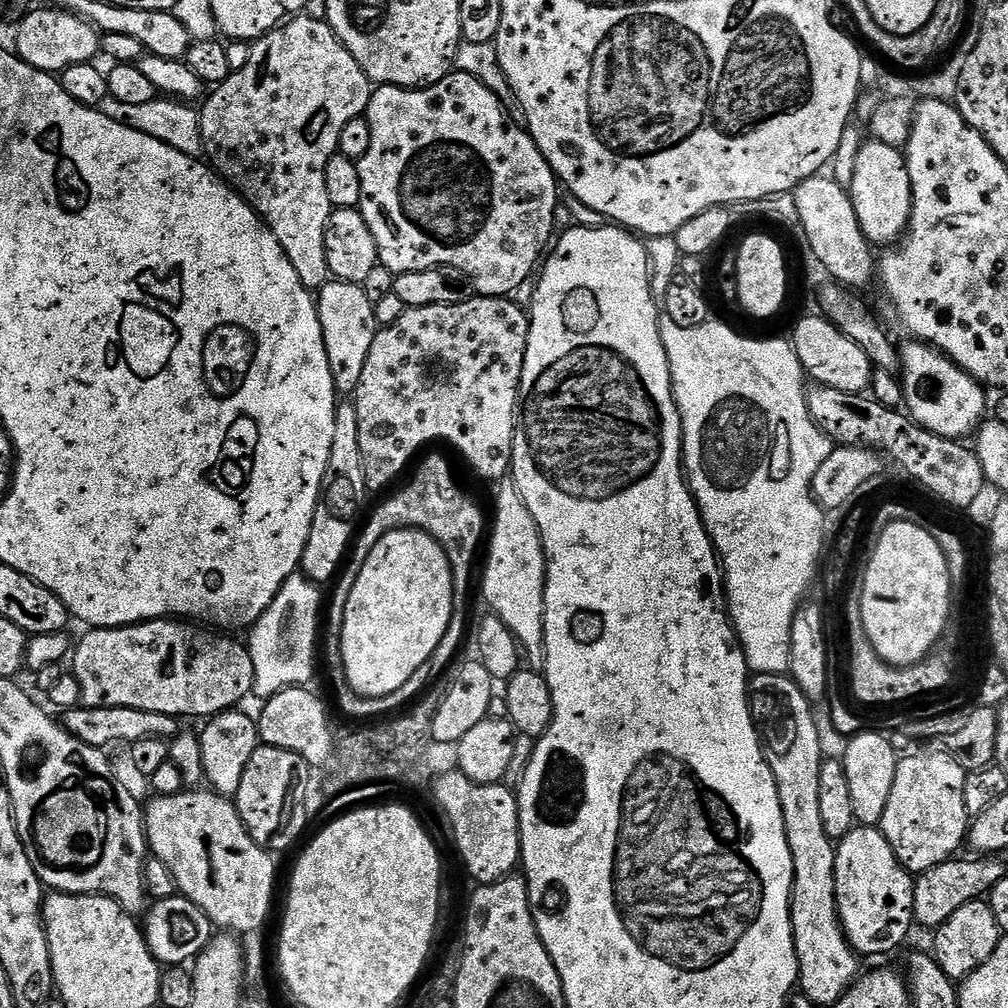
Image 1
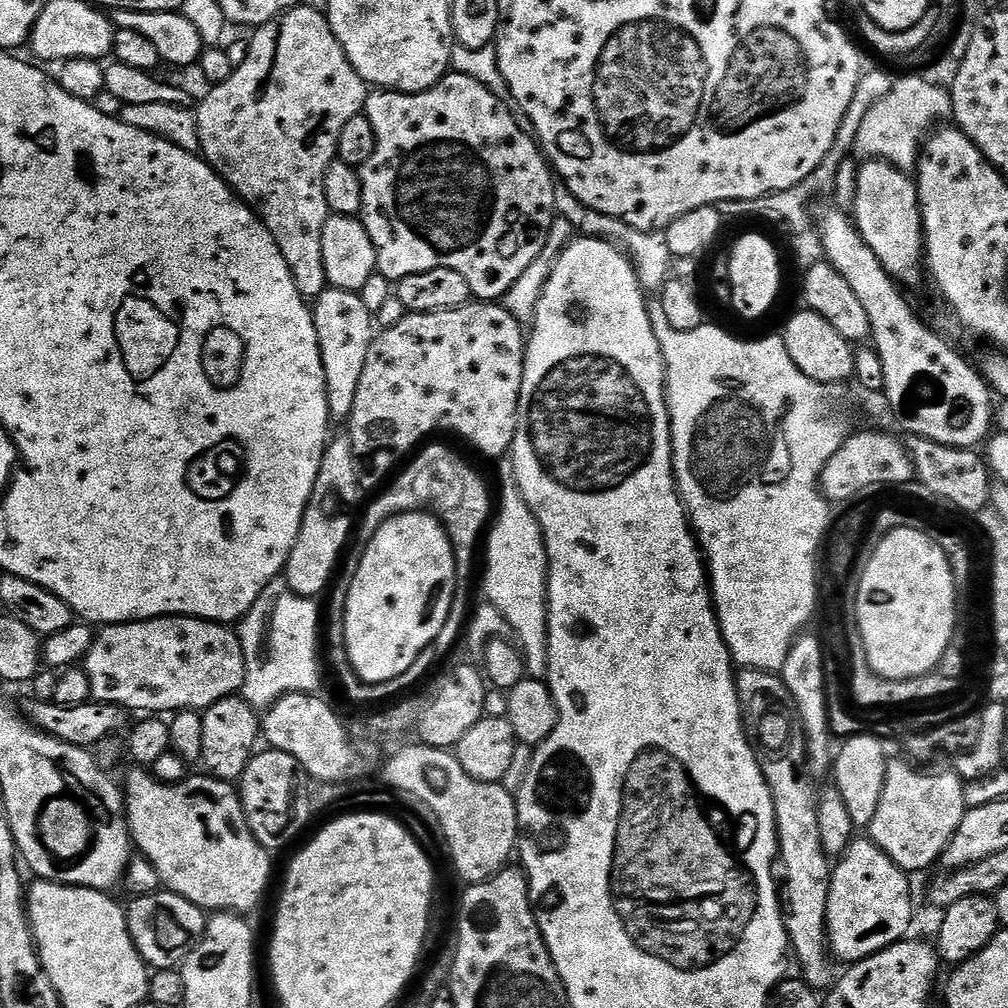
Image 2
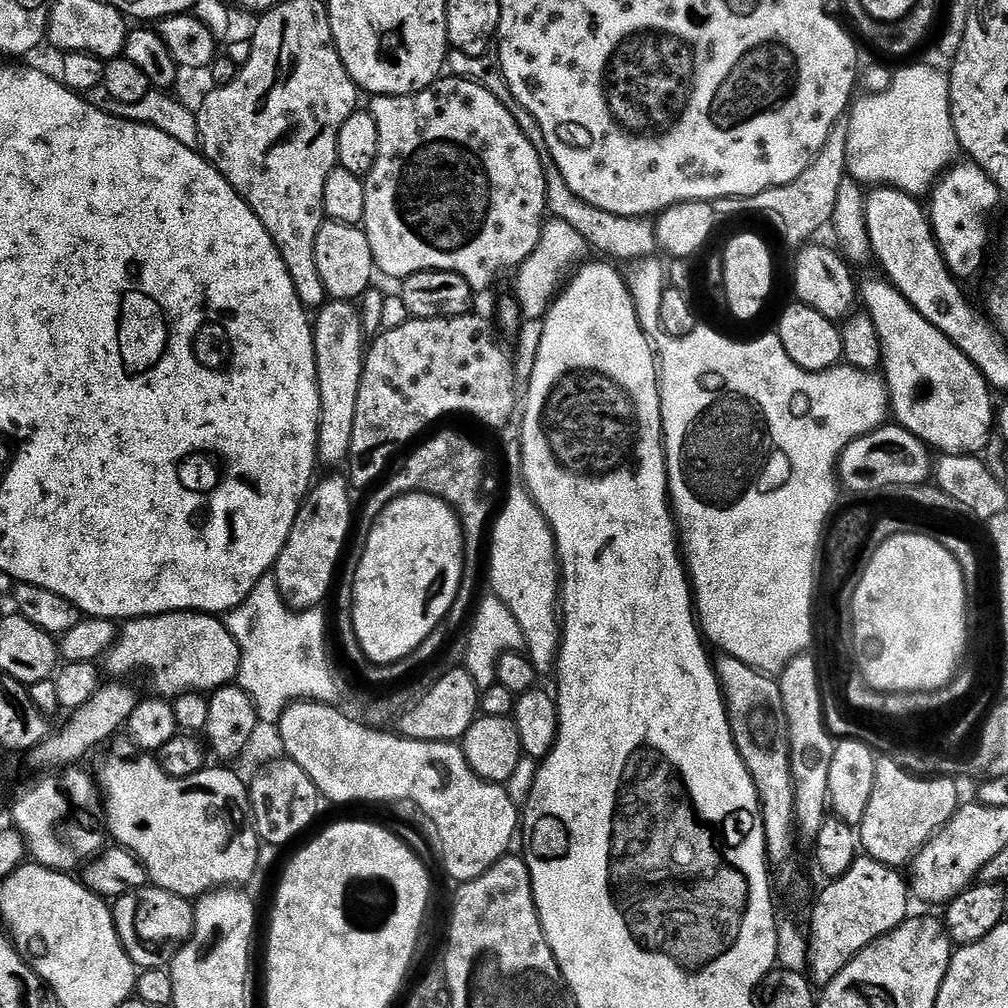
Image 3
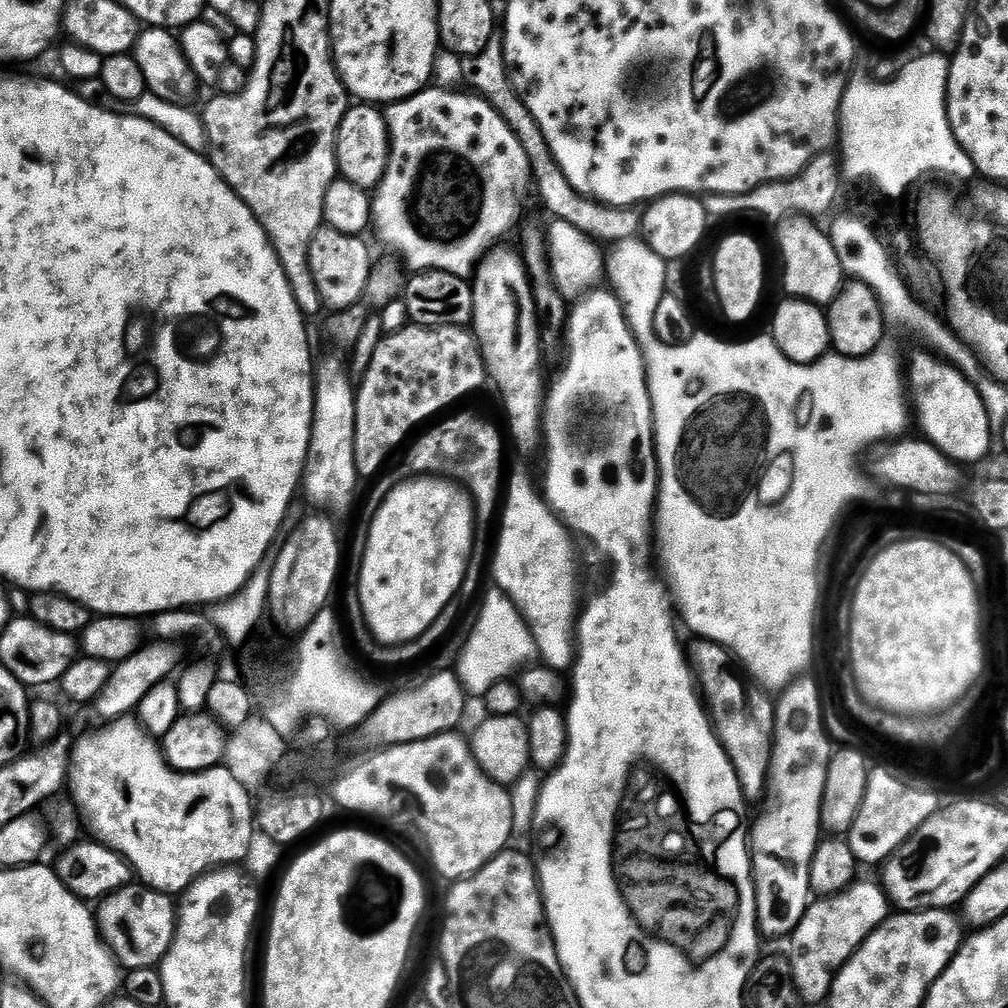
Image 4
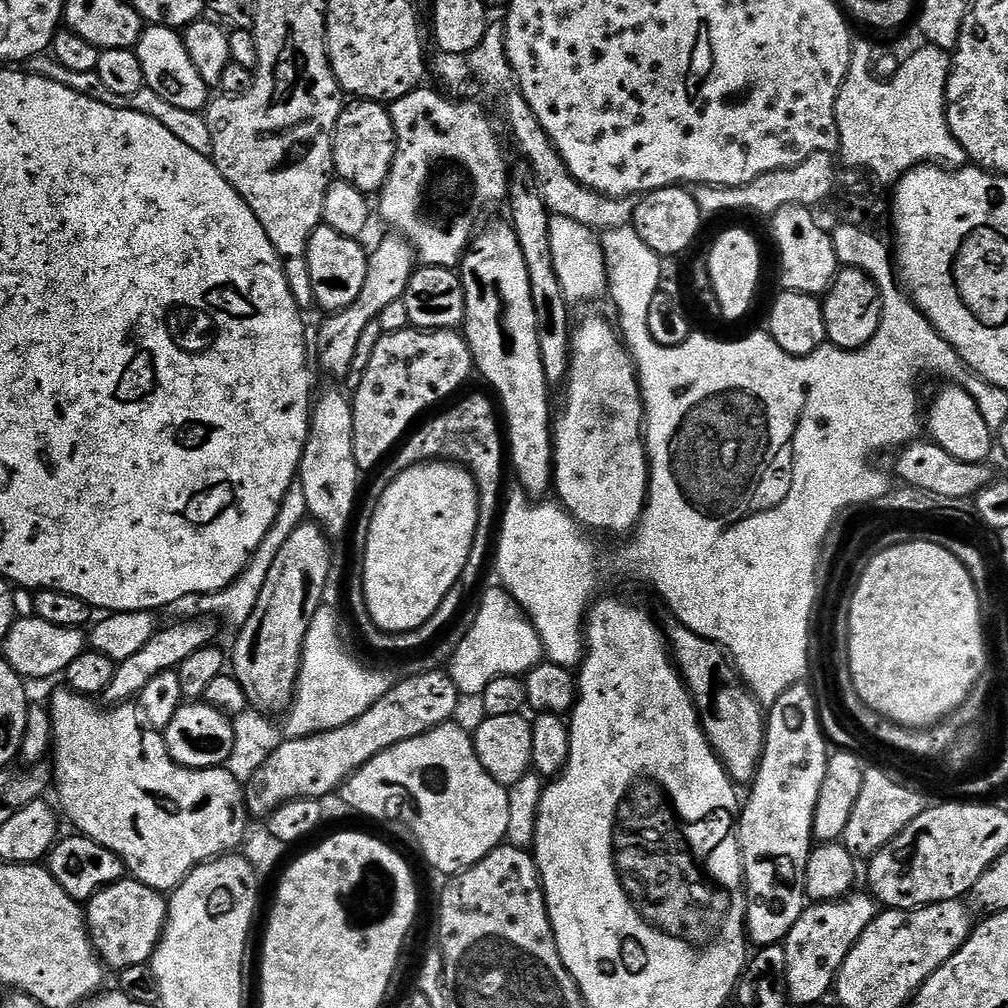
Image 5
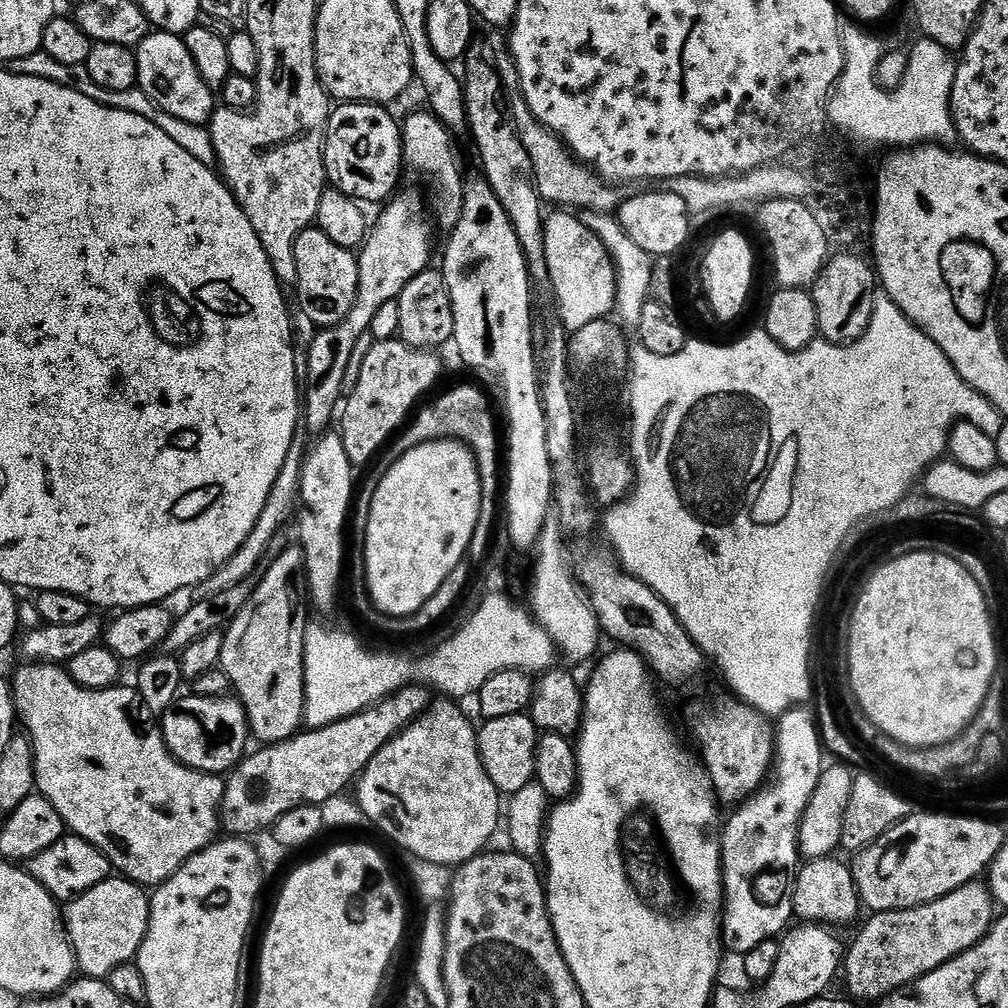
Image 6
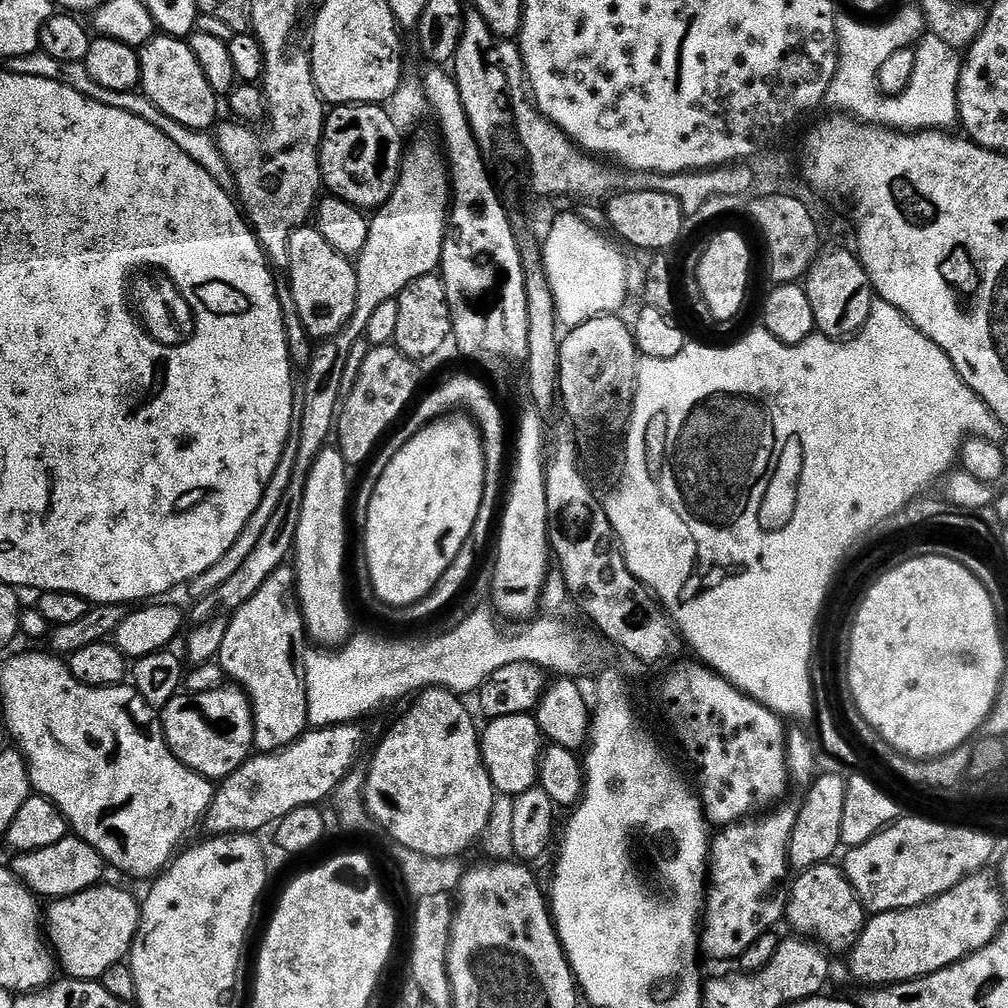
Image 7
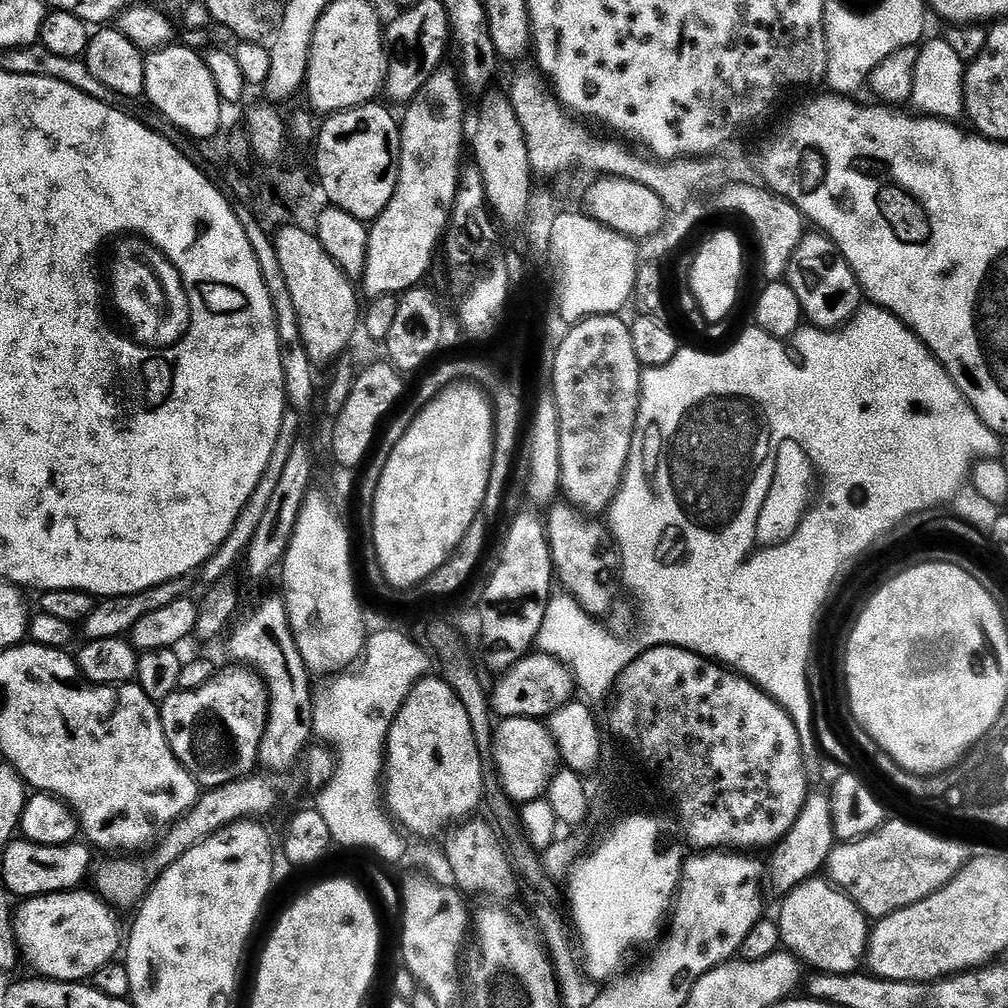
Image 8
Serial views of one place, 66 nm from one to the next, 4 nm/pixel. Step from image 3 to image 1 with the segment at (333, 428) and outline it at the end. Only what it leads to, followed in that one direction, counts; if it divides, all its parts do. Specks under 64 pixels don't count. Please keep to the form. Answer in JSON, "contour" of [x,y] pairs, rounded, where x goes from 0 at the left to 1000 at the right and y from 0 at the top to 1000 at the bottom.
{"contour":[[[326,277],[323,285],[316,287],[313,307],[319,319],[319,335],[323,339],[323,355],[327,355],[327,371],[331,371],[334,390],[352,390],[367,342],[375,328],[373,303],[363,296],[360,285],[342,278]]]}

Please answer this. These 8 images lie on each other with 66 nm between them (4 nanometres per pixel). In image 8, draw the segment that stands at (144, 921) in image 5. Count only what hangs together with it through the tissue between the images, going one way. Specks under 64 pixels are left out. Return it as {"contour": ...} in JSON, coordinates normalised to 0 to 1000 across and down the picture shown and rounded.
{"contour":[[[72,883],[69,885],[52,885],[49,889],[33,889],[19,898],[14,920],[18,926],[22,942],[28,946],[29,952],[37,960],[41,969],[49,972],[63,972],[66,976],[86,973],[94,969],[97,962],[112,955],[121,944],[121,925],[119,929],[119,913],[114,909],[112,898],[94,884]]]}

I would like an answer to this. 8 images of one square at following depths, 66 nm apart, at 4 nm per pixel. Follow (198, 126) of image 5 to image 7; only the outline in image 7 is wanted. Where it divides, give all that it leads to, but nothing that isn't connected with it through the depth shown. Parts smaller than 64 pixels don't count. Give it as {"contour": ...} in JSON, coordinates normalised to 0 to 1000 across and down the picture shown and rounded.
{"contour":[[[39,50],[25,56],[15,56],[5,60],[2,67],[5,71],[18,73],[19,75],[57,79],[59,83],[69,85],[69,89],[77,89],[77,93],[81,93],[93,101],[101,101],[101,105],[109,105],[113,109],[125,109],[129,113],[149,121],[149,125],[157,125],[157,129],[161,129],[161,133],[165,133],[165,137],[169,137],[169,141],[177,144],[186,155],[192,157],[192,161],[196,161],[196,165],[200,165],[211,175],[216,181],[216,185],[220,185],[220,188],[224,193],[228,195],[235,193],[234,178],[213,138],[205,130],[186,127],[181,125],[181,121],[173,121],[173,117],[169,117],[169,113],[165,113],[149,96],[140,93],[138,90],[118,91],[117,89],[105,89],[105,85],[97,85],[97,81],[93,81],[93,77],[89,77],[89,73],[81,62],[77,63],[73,62],[58,62],[58,58],[50,58],[50,54]]]}

